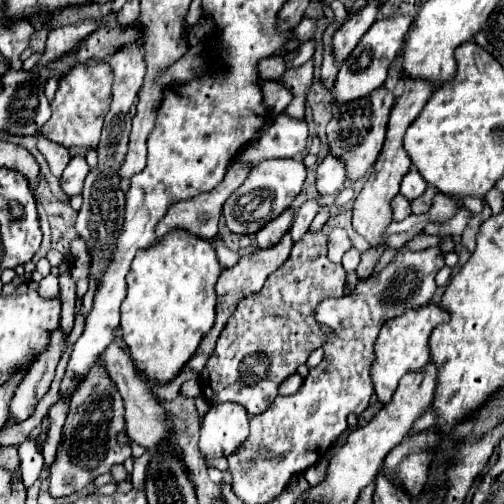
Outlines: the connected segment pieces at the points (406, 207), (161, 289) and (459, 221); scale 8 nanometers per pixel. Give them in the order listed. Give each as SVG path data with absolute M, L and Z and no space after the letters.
M396 196L392 200L392 220L394 222L402 222L404 218L408 218L412 212L410 212L410 202L404 200L404 196Z
M170 232L168 238L156 242L156 248L148 248L148 252L140 252L140 256L136 256L126 276L128 294L122 304L120 334L142 380L148 380L150 384L166 384L192 358L192 354L200 346L200 340L214 326L214 284L220 272L222 268L218 264L212 244L208 240L188 236L186 232Z
M460 208L460 212L448 224L426 224L420 234L442 234L442 236L446 236L446 234L462 234L466 224L470 222L468 214L470 212L466 208Z

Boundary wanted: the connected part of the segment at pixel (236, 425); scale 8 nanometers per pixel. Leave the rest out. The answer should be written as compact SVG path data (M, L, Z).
M224 402L210 406L200 426L198 450L210 462L220 456L230 456L240 450L248 438L248 414L240 404Z

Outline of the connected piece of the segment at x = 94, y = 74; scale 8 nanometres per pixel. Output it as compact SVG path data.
M88 60L86 64L78 64L72 68L56 90L56 98L50 102L52 116L40 130L48 140L62 144L70 156L86 156L90 148L96 150L100 142L100 132L104 126L104 116L110 110L112 100L112 68L108 62Z

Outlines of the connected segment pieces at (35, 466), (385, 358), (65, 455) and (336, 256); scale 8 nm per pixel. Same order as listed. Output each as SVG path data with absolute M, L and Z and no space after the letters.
M42 434L38 440L26 440L18 452L20 452L20 458L22 458L22 478L23 484L26 488L30 488L38 476L40 476L40 470L44 466L44 460L42 460L42 452L38 448L38 444L42 444L46 440L46 436Z
M428 304L424 308L404 312L404 316L396 320L388 320L388 324L384 324L378 340L374 342L374 362L370 370L374 394L380 404L388 404L400 378L406 372L420 372L428 364L428 338L438 324L448 322L448 320L450 320L448 312L440 310L440 306Z
M102 360L90 368L88 376L80 382L70 398L70 410L62 428L62 440L58 444L56 460L50 468L50 494L54 498L66 498L80 492L88 482L106 474L112 466L124 464L132 456L130 444L118 444L118 432L124 432L124 408L116 384L108 376Z
M332 228L332 232L328 234L328 258L338 264L350 246L352 246L352 242L350 242L346 230L344 228Z

